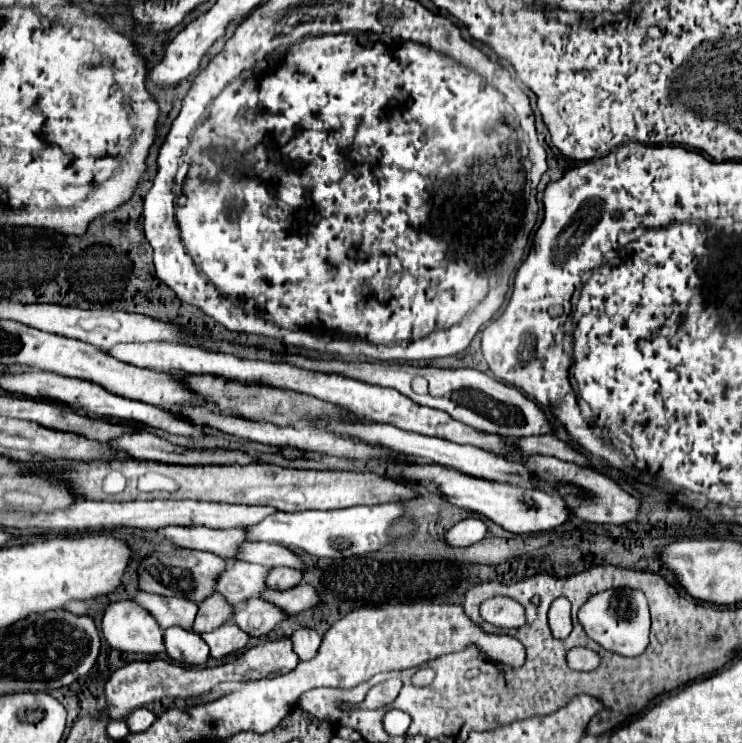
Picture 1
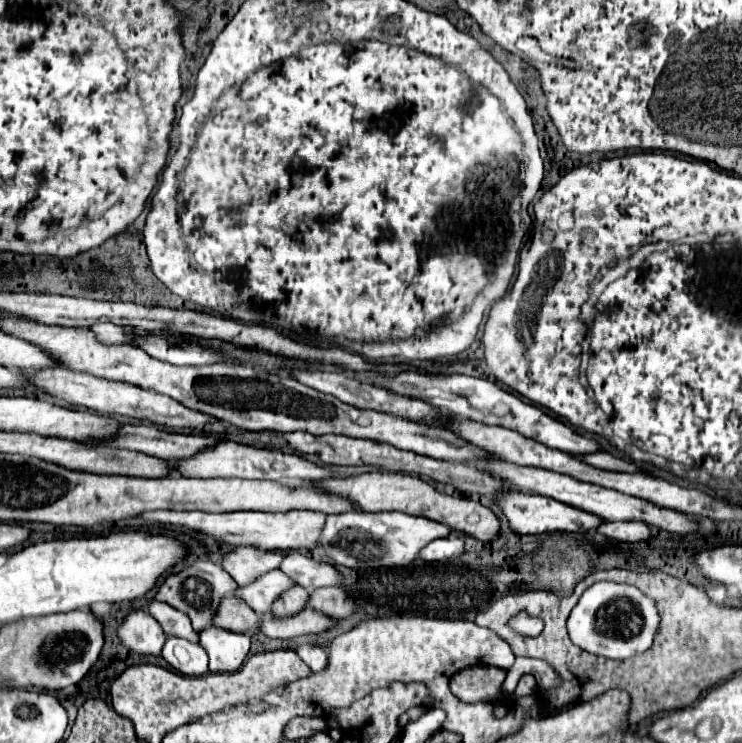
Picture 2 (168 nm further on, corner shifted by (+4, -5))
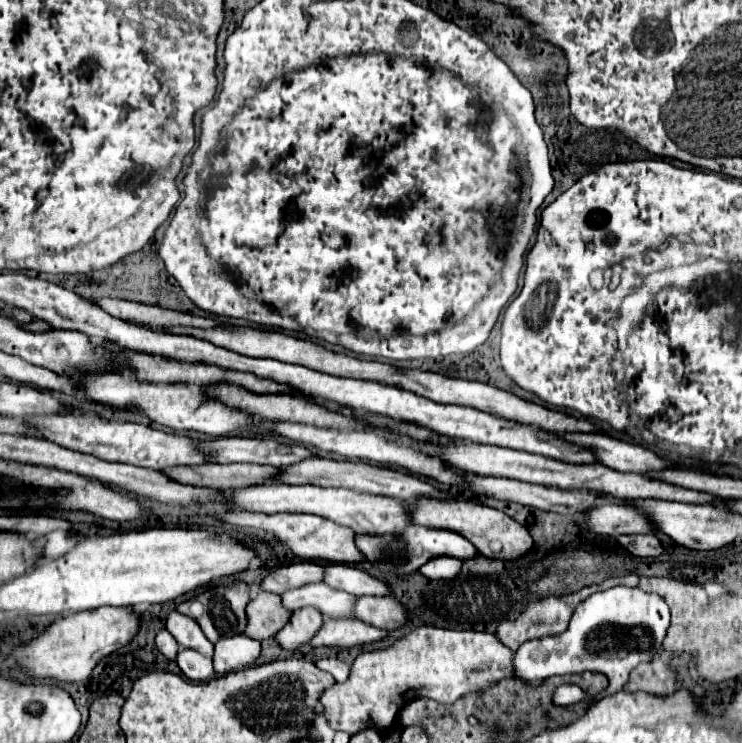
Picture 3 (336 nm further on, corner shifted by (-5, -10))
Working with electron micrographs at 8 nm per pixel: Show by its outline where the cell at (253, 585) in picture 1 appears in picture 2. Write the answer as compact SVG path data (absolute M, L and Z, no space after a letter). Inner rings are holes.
M274 569L274 571L260 575L258 579L254 579L254 583L238 587L234 591L234 595L238 599L244 599L244 603L248 603L248 607L252 607L258 615L262 615L264 611L270 609L274 599L292 585L294 585L292 579L288 579L282 571Z

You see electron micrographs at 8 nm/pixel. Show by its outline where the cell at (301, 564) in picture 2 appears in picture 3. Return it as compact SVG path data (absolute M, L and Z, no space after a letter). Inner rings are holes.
M347 564L329 566L325 584L333 586L337 590L345 590L355 596L387 596L387 594L391 594L391 588L385 582L373 578L371 574L367 574L361 568L347 566Z

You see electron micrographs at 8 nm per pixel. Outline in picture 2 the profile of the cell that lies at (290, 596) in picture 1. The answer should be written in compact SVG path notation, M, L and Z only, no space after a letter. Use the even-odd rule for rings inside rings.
M324 587L324 589L314 589L310 593L310 599L306 607L312 607L320 611L322 615L328 615L332 619L342 619L354 613L356 605L352 599L346 597L344 589L340 587Z

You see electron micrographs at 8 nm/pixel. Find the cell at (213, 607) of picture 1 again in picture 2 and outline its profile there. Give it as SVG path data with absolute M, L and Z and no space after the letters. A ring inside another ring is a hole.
M226 595L224 601L220 601L220 607L216 609L216 615L212 617L214 627L222 627L226 631L236 631L236 633L246 633L256 629L260 623L260 617L238 597Z

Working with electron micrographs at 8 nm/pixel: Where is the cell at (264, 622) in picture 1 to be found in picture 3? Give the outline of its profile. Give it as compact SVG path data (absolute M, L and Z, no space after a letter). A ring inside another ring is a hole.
M325 620L321 630L309 642L311 646L339 646L339 648L353 648L363 644L373 644L387 638L389 632L365 624L361 620Z

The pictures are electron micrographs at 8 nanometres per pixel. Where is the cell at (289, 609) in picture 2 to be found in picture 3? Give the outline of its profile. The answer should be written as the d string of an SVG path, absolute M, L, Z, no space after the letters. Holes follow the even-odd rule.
M301 608L293 612L291 620L283 626L283 630L277 632L275 640L281 648L295 652L317 634L321 624L323 624L321 612L317 612L315 608Z

